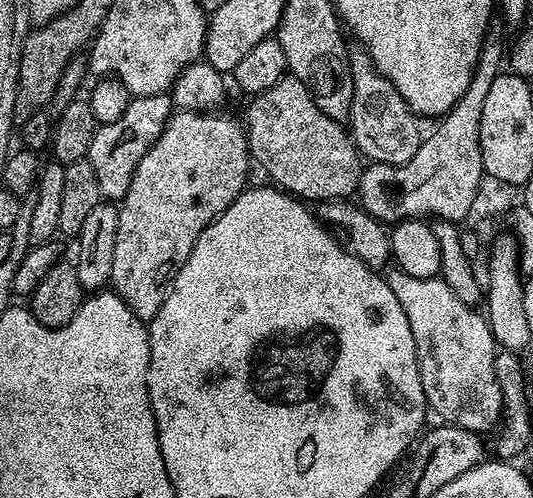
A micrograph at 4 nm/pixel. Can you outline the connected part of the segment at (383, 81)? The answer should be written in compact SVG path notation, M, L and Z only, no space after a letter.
M365 49L351 51L350 71L353 86L348 130L359 153L370 162L393 166L408 164L408 160L416 156L416 148L420 148L424 137L423 131L418 131L419 115L410 109L404 96L396 92L392 80L375 68L374 61Z

